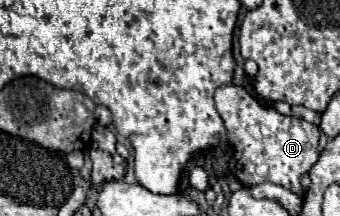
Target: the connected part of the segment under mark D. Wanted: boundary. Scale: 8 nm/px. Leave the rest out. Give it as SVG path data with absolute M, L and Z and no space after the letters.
M227 84L215 90L215 108L225 122L227 138L239 156L239 164L243 166L235 170L235 178L247 188L273 182L303 198L305 188L301 178L319 158L319 126L301 118L283 116L275 108L259 104L245 88L235 84Z

